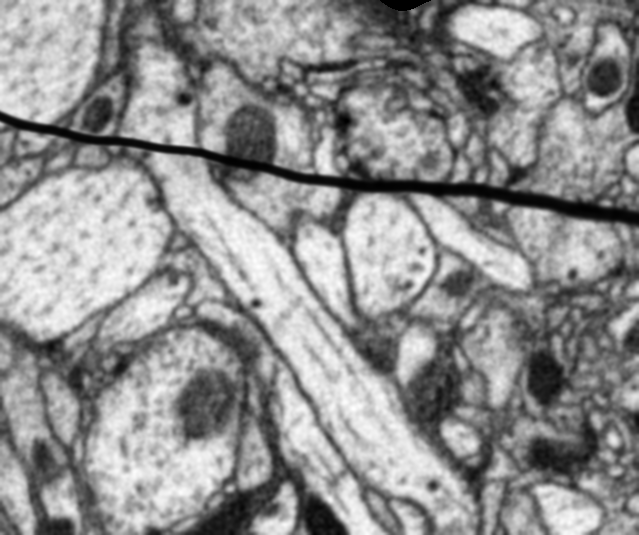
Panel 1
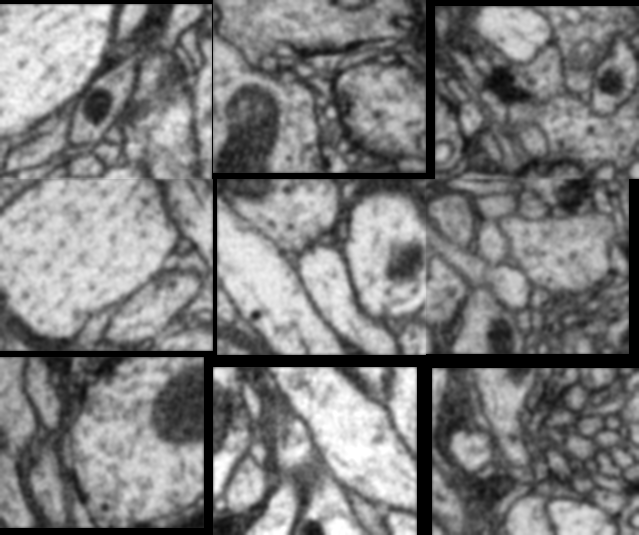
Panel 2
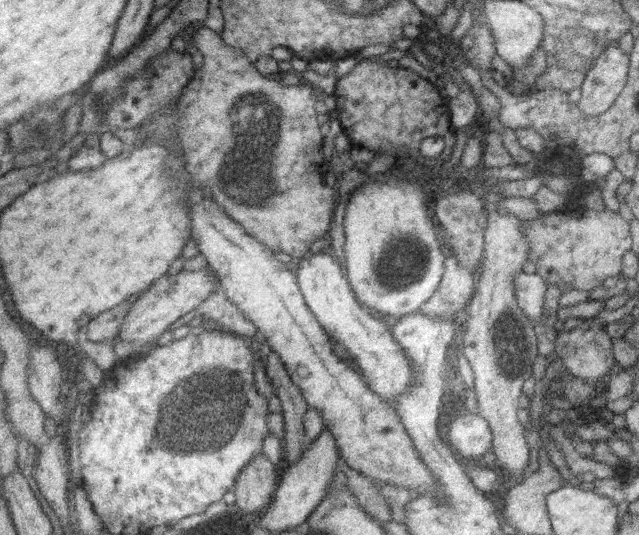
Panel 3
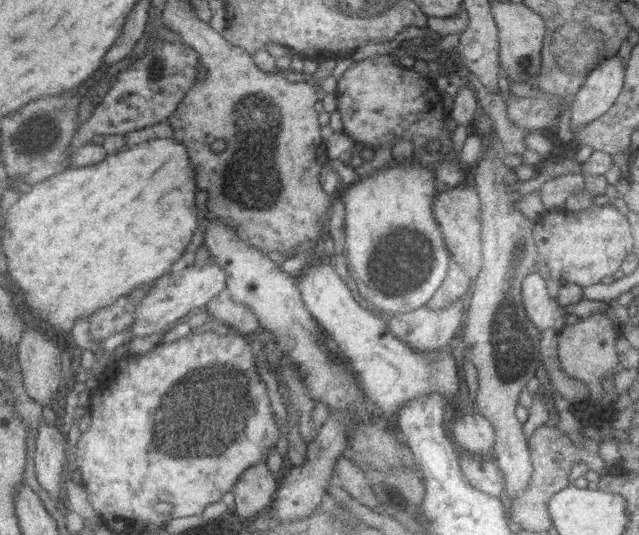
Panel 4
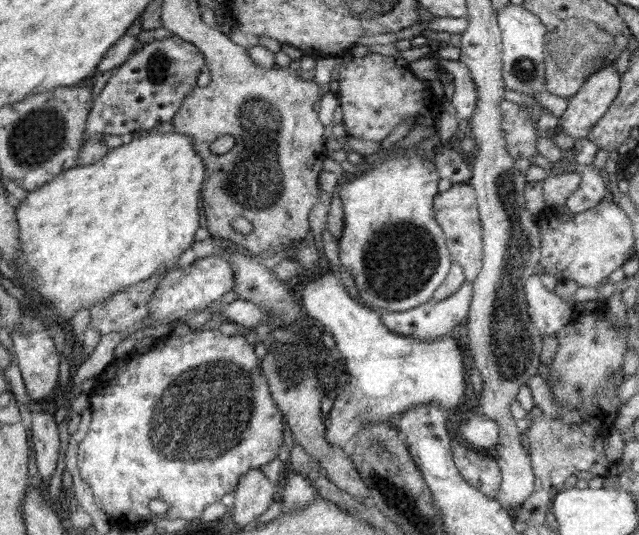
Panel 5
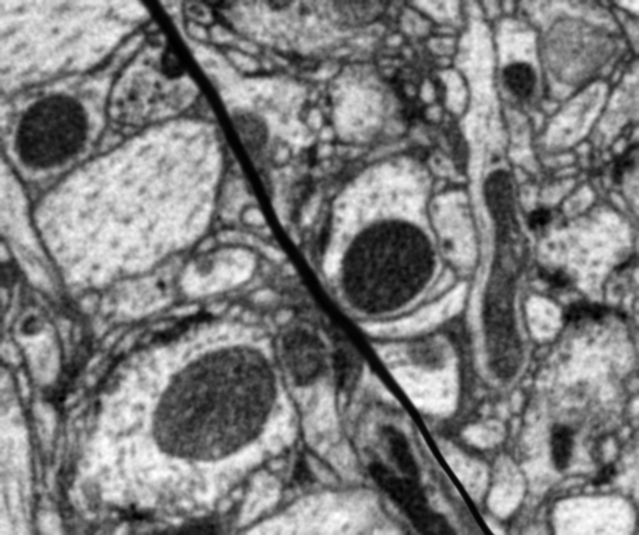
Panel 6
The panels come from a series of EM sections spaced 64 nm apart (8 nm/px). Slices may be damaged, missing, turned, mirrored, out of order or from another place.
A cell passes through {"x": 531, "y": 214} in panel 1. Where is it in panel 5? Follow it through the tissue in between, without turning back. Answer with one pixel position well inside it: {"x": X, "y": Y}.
{"x": 587, "y": 247}

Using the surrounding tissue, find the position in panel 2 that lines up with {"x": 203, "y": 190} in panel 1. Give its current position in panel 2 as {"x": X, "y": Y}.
{"x": 201, "y": 195}

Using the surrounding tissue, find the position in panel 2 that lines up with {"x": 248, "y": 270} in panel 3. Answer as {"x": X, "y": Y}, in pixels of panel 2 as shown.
{"x": 251, "y": 268}

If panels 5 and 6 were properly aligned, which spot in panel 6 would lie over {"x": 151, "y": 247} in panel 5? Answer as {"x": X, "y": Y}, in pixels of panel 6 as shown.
{"x": 164, "y": 239}

